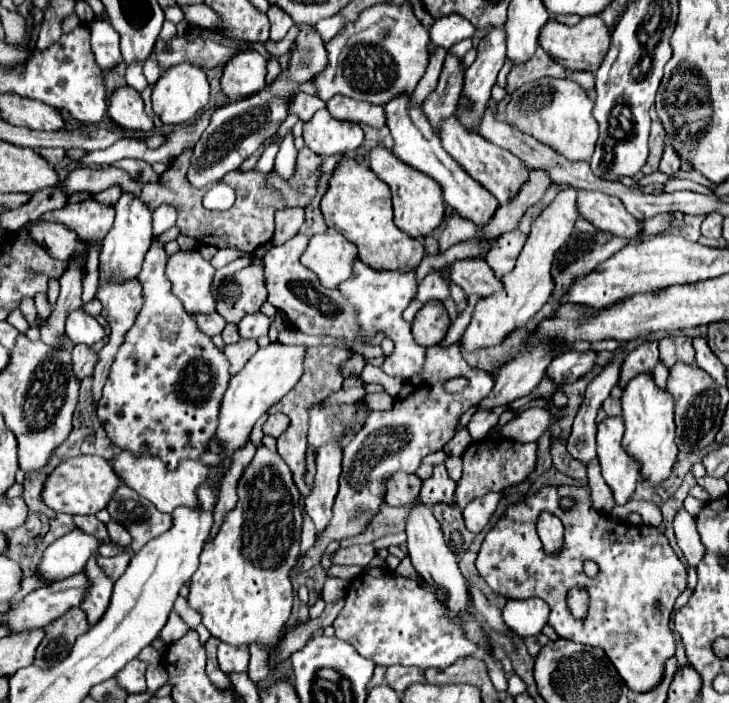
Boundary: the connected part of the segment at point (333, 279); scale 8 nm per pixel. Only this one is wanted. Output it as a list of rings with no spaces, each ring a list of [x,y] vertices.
[[[326,232],[310,238],[302,264],[310,268],[326,288],[336,288],[350,278],[352,262],[358,258],[356,246],[338,232]]]

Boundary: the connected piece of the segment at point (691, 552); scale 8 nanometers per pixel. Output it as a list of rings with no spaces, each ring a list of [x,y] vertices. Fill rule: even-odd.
[[[684,508],[674,518],[674,532],[676,532],[676,540],[678,540],[680,550],[682,550],[684,558],[688,560],[688,566],[696,568],[696,564],[702,560],[704,546],[700,542],[698,532],[696,532],[696,520]]]

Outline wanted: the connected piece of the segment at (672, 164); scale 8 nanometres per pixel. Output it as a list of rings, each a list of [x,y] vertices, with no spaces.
[[[666,144],[664,146],[664,156],[662,156],[662,162],[660,162],[660,168],[662,168],[662,172],[664,174],[668,174],[668,176],[674,176],[678,170],[680,170],[680,158],[678,158],[678,154],[674,152],[674,148],[670,146],[670,144]]]

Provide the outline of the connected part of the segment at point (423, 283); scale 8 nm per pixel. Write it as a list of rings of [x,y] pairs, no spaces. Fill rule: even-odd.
[[[442,268],[426,274],[418,284],[418,300],[422,304],[438,300],[444,302],[450,298],[450,280],[442,274]]]

